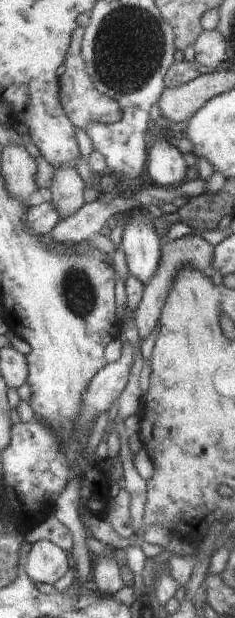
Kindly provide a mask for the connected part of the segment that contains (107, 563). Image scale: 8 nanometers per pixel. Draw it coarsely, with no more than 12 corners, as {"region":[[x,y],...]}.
{"region":[[120,552],[93,556],[90,577],[97,592],[113,595],[125,588]]}

